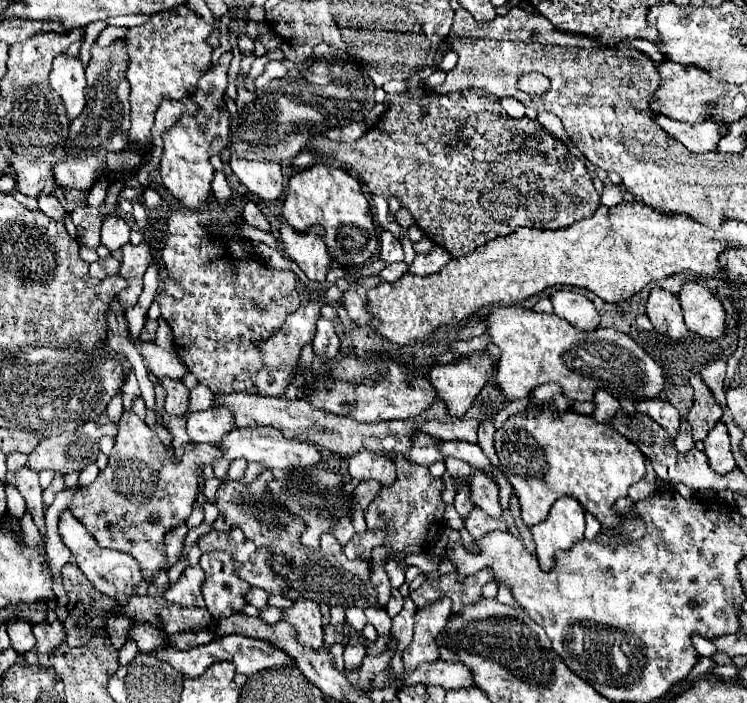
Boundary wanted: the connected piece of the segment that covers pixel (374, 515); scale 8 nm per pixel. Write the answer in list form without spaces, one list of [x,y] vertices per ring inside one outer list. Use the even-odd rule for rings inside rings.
[[[400,454],[394,458],[394,464],[396,464],[396,482],[390,486],[382,486],[382,490],[378,492],[378,496],[366,510],[368,530],[386,532],[384,544],[372,550],[372,560],[376,566],[370,574],[370,582],[378,592],[380,608],[384,608],[388,604],[390,590],[392,590],[388,576],[384,572],[384,566],[382,566],[384,560],[388,560],[388,556],[396,550],[402,550],[406,554],[420,554],[420,552],[430,550],[436,544],[436,540],[442,532],[442,526],[444,526],[444,504],[440,498],[440,492],[444,488],[442,478],[432,476],[426,466],[412,464]]]

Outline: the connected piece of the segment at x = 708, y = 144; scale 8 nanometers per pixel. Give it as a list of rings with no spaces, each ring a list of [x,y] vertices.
[[[658,116],[658,124],[678,142],[682,142],[690,152],[704,154],[716,148],[718,140],[722,138],[722,130],[726,128],[724,122],[704,120],[702,124],[688,124],[678,122],[668,116]]]

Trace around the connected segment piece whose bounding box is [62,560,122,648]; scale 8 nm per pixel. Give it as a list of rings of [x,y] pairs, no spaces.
[[[70,560],[64,568],[62,568],[62,578],[64,578],[64,588],[68,592],[68,618],[64,620],[64,630],[66,630],[66,644],[68,646],[84,646],[88,644],[98,632],[106,630],[108,618],[112,616],[122,616],[120,612],[120,604],[116,600],[112,600],[110,596],[104,596],[102,592],[98,592],[88,578],[80,572],[80,568],[76,568],[76,562]]]

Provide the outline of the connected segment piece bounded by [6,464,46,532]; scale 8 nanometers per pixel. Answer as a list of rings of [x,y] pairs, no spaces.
[[[26,464],[26,466],[22,466],[18,472],[8,470],[8,472],[6,472],[6,480],[24,496],[26,506],[28,506],[28,512],[32,514],[38,530],[40,530],[40,532],[46,532],[46,530],[44,530],[42,488],[40,488],[40,482],[38,482],[38,472]]]

